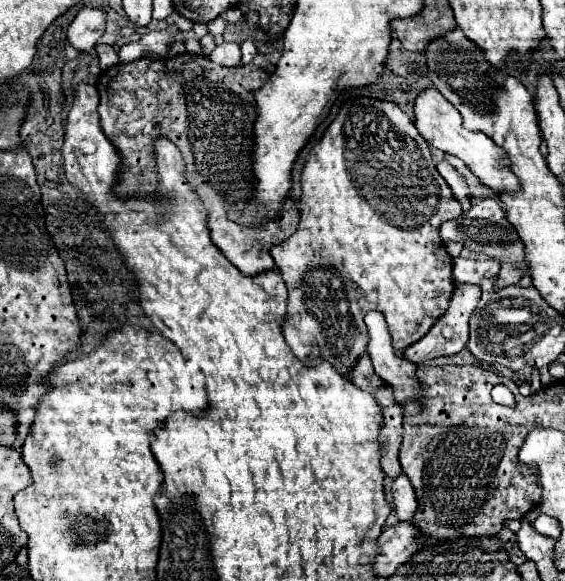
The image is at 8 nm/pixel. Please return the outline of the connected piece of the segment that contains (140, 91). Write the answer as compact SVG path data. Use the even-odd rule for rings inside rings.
M177 55L167 59L147 59L141 57L131 63L117 63L101 73L101 79L97 83L97 91L101 97L99 103L99 117L101 117L101 129L107 133L107 137L121 149L125 155L125 167L121 169L121 179L117 185L117 195L129 197L137 195L139 187L143 187L143 181L155 183L153 173L153 155L151 155L151 141L153 137L167 137L171 139L185 161L185 177L187 183L193 187L193 191L199 195L203 207L207 209L207 227L211 233L211 241L217 245L217 249L245 275L259 273L259 269L273 269L273 259L269 257L269 249L293 235L293 229L299 225L299 211L295 209L293 197L285 197L281 203L283 209L277 213L277 217L271 217L269 221L255 225L255 227L243 227L237 225L227 217L227 207L233 205L245 205L253 201L257 179L253 173L253 149L255 149L255 135L253 127L257 121L257 103L255 103L255 89L265 85L269 79L269 73L263 67L257 67L253 63L249 65L237 65L237 67L221 67L213 63L209 57L199 55Z

